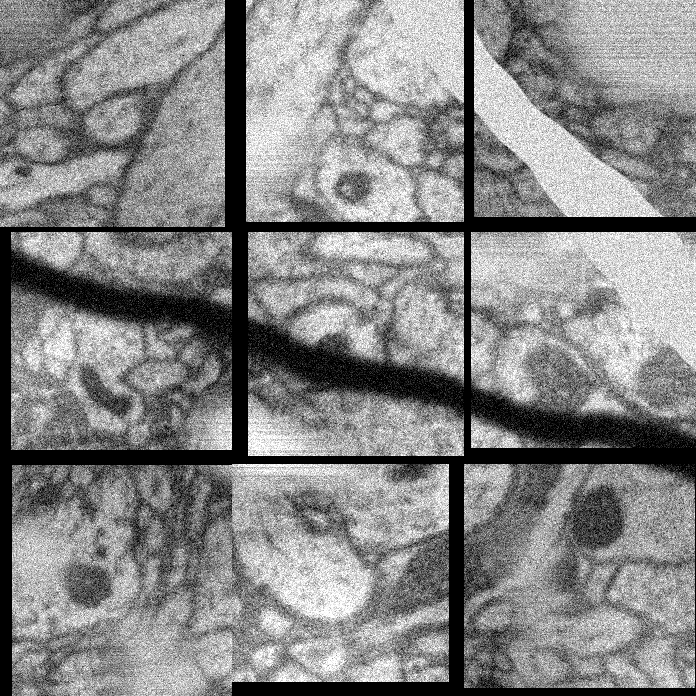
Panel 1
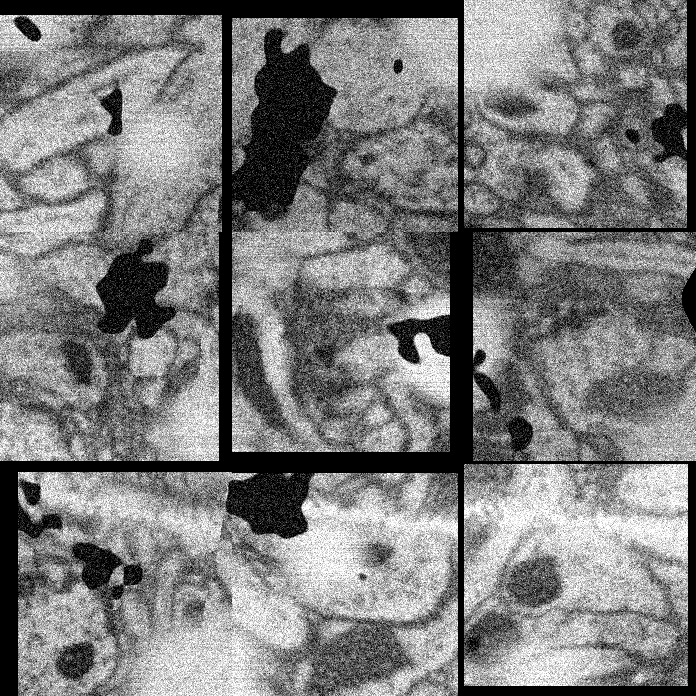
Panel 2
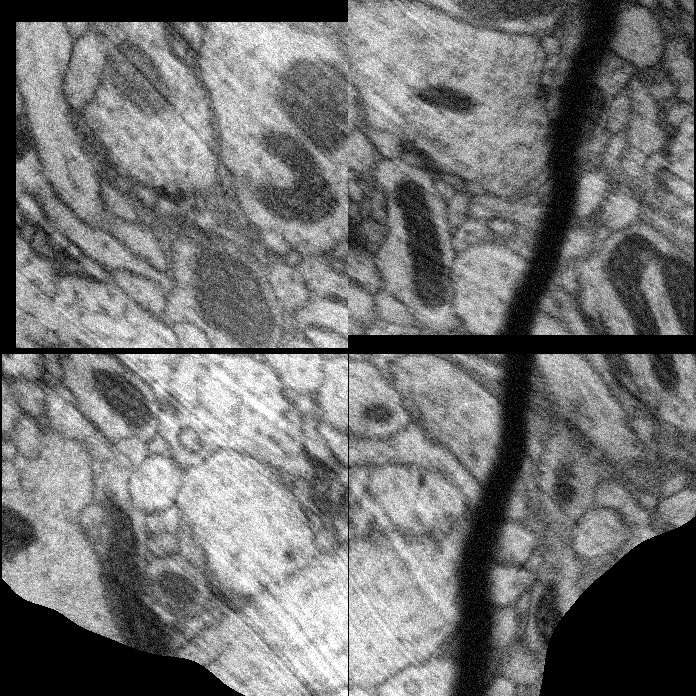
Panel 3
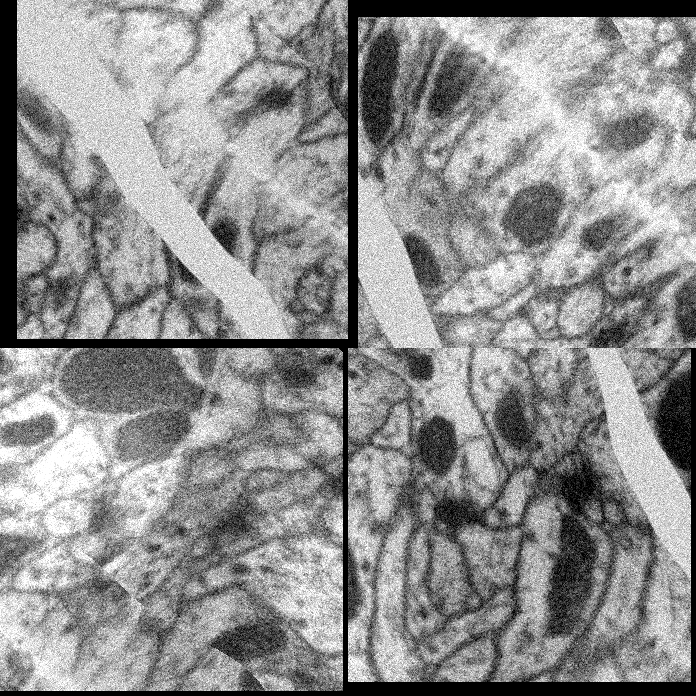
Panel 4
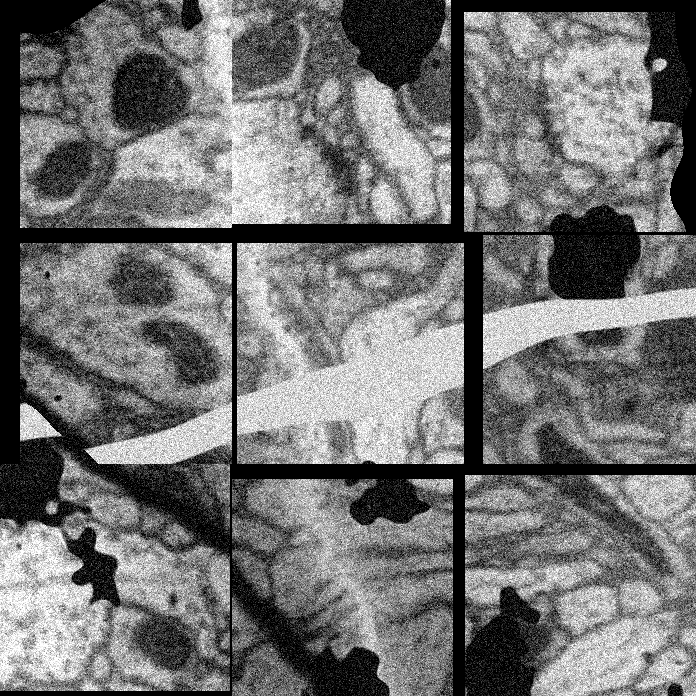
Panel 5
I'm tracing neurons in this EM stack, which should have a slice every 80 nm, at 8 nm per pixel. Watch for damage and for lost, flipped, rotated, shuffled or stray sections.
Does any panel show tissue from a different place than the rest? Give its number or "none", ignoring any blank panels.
4

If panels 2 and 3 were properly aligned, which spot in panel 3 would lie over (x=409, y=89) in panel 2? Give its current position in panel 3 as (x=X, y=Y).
(x=208, y=480)

